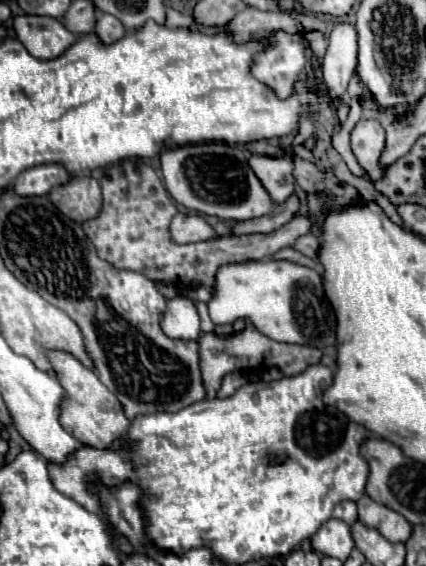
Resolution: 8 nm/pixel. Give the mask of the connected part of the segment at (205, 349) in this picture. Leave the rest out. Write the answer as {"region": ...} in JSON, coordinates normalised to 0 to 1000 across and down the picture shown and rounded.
{"region":[[[577,571],[577,581],[563,588],[549,588],[540,595],[512,595],[507,588],[469,588],[465,595],[465,613],[469,613],[469,655],[484,684],[484,701],[498,705],[526,663],[545,655],[568,655],[568,652],[610,652],[610,648],[653,648],[667,663],[700,663],[718,648],[751,641],[756,620],[742,613],[723,610],[681,610],[681,606],[653,606],[624,592],[615,592],[592,571]]]}

